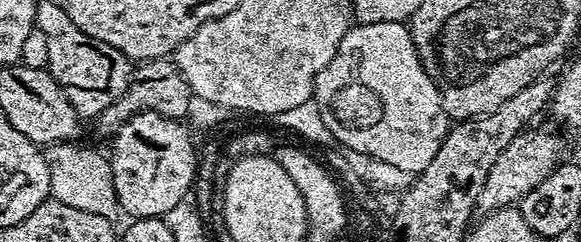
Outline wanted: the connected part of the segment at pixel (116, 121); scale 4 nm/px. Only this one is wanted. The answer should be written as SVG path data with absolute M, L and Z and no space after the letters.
M170 57L143 60L134 67L131 85L128 86L127 91L117 100L113 100L109 108L95 115L93 125L104 140L110 140L123 125L131 121L133 115L140 114L143 110L152 110L166 118L183 120L187 118L191 96L192 91L186 83L185 76Z

